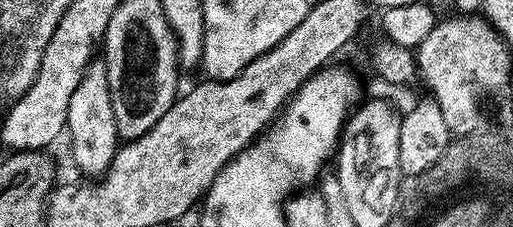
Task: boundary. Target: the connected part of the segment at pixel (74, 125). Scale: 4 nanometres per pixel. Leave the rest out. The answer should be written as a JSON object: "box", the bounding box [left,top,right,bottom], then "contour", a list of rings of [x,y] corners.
{"box":[67,60,118,176],"contour":[[[93,60],[82,76],[68,109],[67,137],[72,137],[70,159],[84,176],[103,176],[108,173],[118,149],[118,135],[114,120],[114,104],[110,96],[110,80],[103,61]]]}

